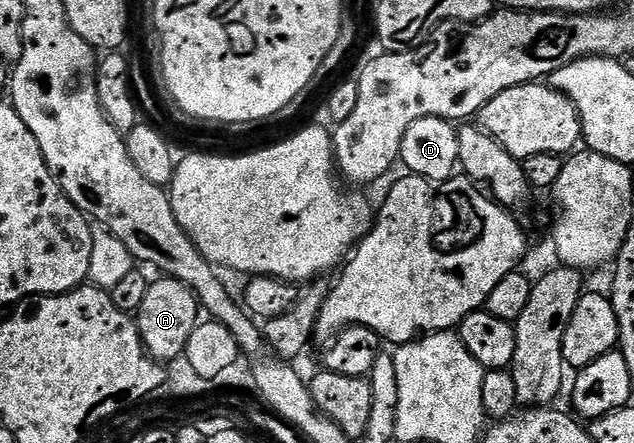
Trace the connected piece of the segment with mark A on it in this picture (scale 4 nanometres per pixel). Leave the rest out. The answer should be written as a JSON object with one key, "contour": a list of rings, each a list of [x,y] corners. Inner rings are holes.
{"contour":[[[159,276],[150,281],[148,295],[144,295],[144,303],[140,303],[136,314],[138,334],[146,352],[159,363],[171,363],[183,356],[188,343],[188,335],[200,323],[200,306],[198,298],[184,283],[174,277]]]}

